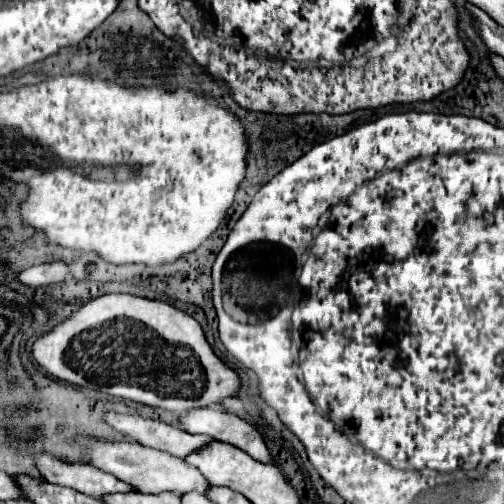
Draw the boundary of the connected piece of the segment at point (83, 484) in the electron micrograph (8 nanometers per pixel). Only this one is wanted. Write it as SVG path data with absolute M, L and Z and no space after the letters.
M38 454L38 470L48 482L68 486L98 500L114 492L136 492L136 488L132 488L130 484L124 484L116 476L100 472L94 466L66 464L48 454Z

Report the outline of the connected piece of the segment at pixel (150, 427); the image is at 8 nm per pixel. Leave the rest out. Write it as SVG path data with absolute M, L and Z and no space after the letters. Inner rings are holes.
M108 412L104 418L112 428L132 436L142 446L150 446L150 448L168 452L168 454L178 456L178 458L184 458L184 456L188 456L188 452L196 452L196 450L204 448L204 444L214 442L208 436L188 434L188 432L184 432L172 424L142 418L142 416Z

